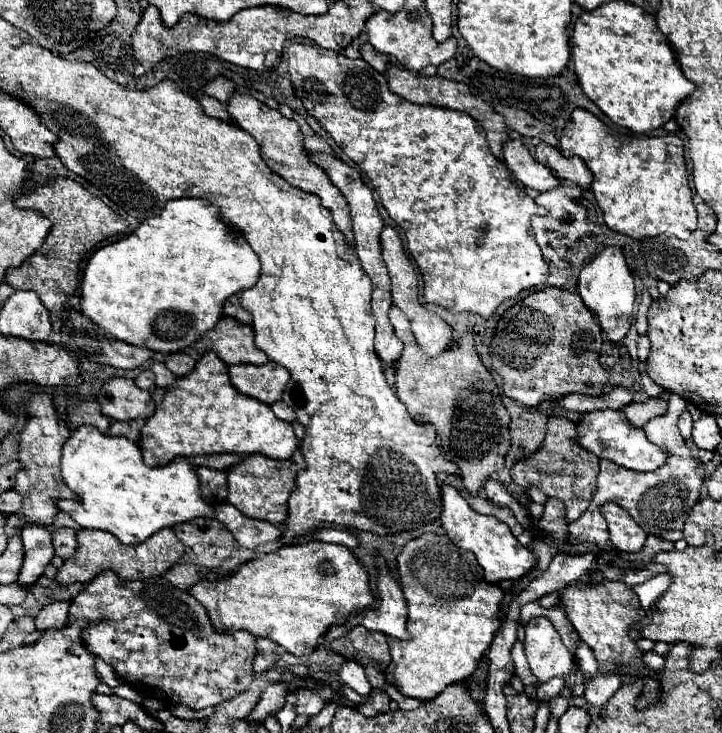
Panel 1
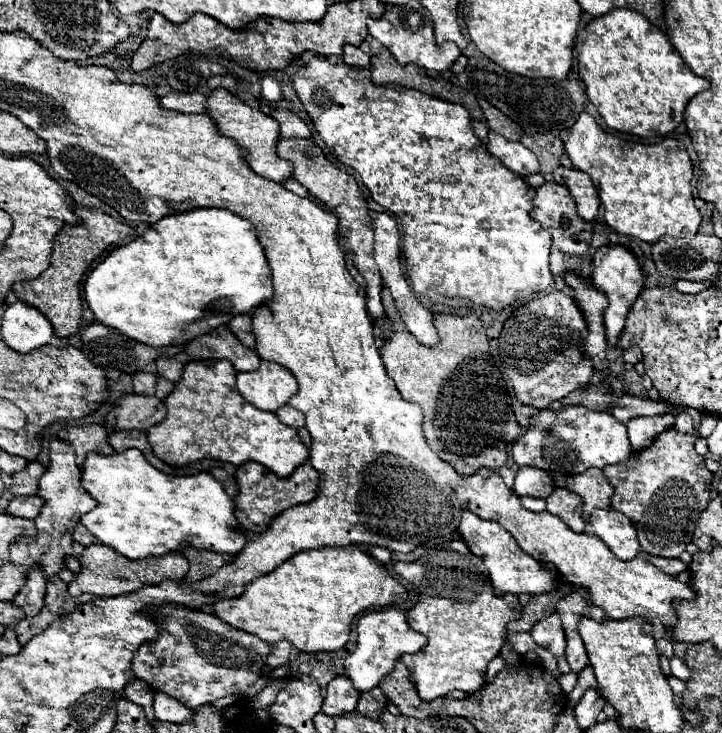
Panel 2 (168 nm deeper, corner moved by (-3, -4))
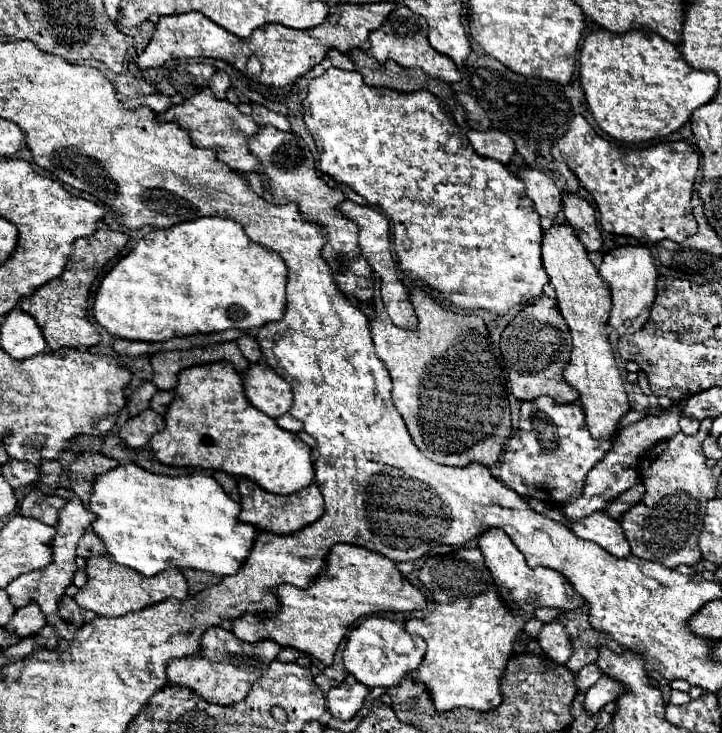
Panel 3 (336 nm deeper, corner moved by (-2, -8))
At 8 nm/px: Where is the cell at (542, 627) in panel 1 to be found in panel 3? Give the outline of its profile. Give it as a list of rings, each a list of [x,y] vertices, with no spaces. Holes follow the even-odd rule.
[[[560,622],[544,624],[538,634],[538,644],[558,664],[564,664],[572,656],[572,640]]]

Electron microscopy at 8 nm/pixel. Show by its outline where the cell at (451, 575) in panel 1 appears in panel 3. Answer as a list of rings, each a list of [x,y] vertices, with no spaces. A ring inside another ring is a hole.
[[[458,548],[452,554],[426,560],[426,564],[420,570],[420,580],[426,586],[426,590],[430,590],[434,596],[434,612],[422,620],[406,622],[406,630],[410,634],[422,636],[428,644],[428,650],[420,668],[412,672],[410,678],[420,684],[426,684],[428,692],[432,692],[432,702],[442,712],[452,708],[462,708],[462,706],[480,710],[480,712],[498,708],[502,702],[500,678],[504,676],[508,660],[514,654],[512,646],[526,622],[522,620],[520,614],[514,614],[504,606],[496,590],[496,584],[492,580],[492,574],[484,564],[484,556],[480,548]]]

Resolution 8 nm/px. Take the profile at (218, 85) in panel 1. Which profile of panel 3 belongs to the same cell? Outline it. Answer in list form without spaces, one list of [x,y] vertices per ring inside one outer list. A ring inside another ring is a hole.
[[[218,70],[212,78],[210,78],[210,88],[212,88],[212,92],[214,92],[214,96],[216,98],[226,98],[226,92],[228,92],[228,88],[230,88],[230,78],[228,78],[228,74],[226,72],[222,72],[222,70]]]

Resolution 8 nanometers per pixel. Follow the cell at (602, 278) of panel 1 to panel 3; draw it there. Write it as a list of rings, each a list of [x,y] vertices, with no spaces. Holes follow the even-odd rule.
[[[642,244],[638,246],[620,246],[604,254],[600,264],[600,276],[608,282],[612,292],[612,310],[610,310],[610,326],[620,334],[634,334],[636,330],[644,328],[650,316],[650,308],[656,298],[656,280],[658,270],[650,250]]]

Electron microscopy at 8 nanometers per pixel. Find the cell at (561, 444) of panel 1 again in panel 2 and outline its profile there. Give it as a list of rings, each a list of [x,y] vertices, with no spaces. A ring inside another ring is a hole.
[[[589,468],[577,476],[567,476],[561,472],[549,472],[549,478],[551,478],[553,486],[569,488],[571,492],[581,496],[581,500],[583,500],[581,518],[585,522],[589,522],[589,516],[595,508],[609,508],[611,506],[613,488],[607,484],[607,478],[605,478],[601,468]]]

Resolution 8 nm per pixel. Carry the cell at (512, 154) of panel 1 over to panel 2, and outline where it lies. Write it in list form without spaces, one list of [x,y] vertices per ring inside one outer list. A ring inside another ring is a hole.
[[[489,132],[487,148],[495,158],[503,160],[503,164],[507,164],[507,168],[513,170],[515,174],[519,174],[523,178],[539,174],[537,156],[529,148],[525,148],[521,142],[511,142],[511,140],[503,138],[501,134]]]

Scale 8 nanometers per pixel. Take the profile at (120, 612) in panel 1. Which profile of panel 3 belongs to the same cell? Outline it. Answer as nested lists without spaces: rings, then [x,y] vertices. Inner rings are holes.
[[[220,626],[208,628],[202,636],[202,652],[196,658],[176,658],[168,662],[168,684],[188,686],[204,700],[228,706],[246,698],[252,684],[264,674],[268,664],[276,660],[280,650],[282,646],[272,640],[260,640],[250,644]]]

